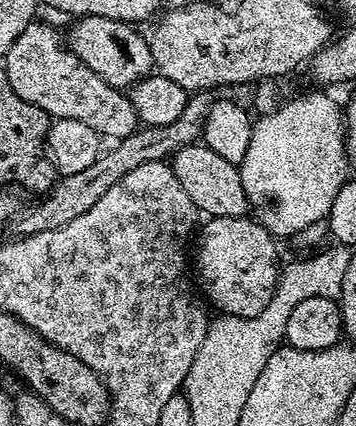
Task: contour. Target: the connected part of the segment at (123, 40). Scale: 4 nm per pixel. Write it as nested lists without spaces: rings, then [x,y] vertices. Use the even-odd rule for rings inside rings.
[[[81,16],[67,29],[66,43],[75,54],[102,82],[121,90],[128,90],[140,80],[153,75],[152,45],[133,25],[114,18]]]

